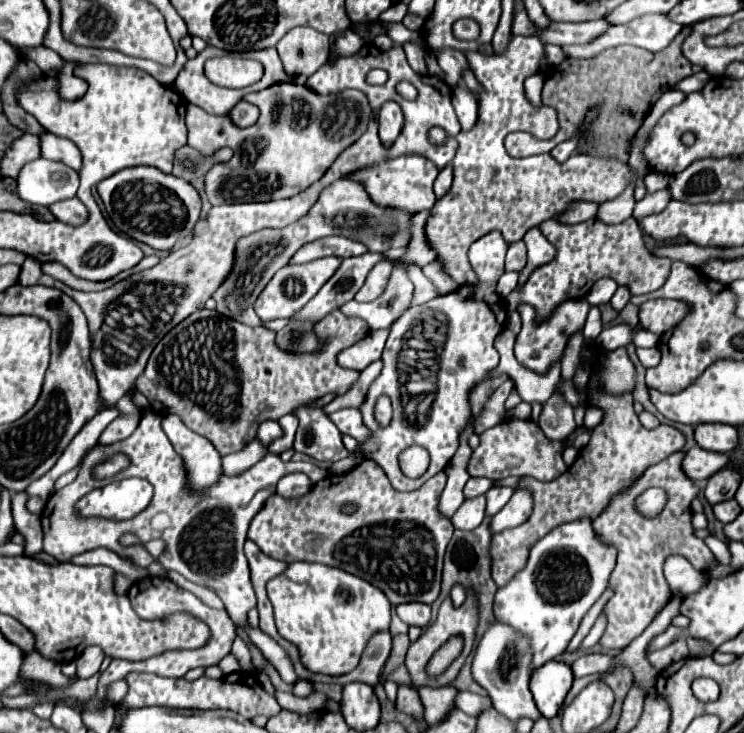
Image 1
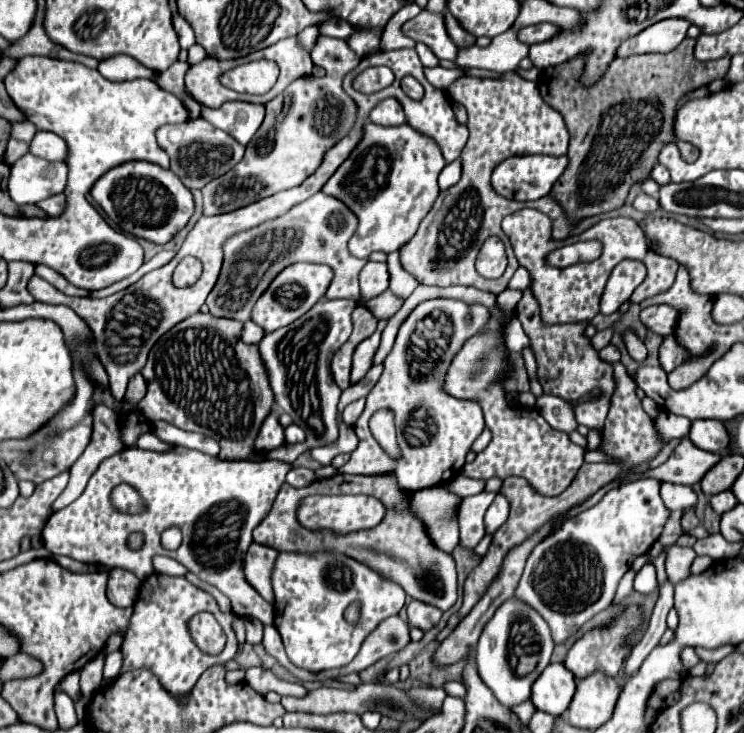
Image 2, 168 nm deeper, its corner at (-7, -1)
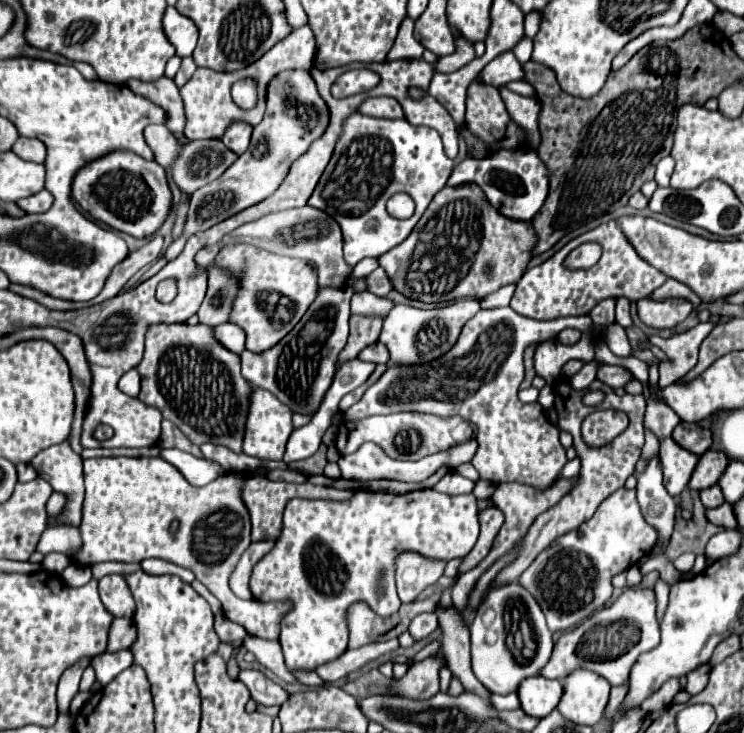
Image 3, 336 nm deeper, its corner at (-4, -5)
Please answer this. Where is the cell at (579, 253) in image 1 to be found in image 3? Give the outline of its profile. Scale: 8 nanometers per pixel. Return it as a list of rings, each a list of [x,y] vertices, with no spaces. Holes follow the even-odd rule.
[[[608,221],[572,239],[568,245],[564,245],[558,253],[554,253],[542,265],[528,269],[516,283],[516,291],[510,301],[510,307],[518,315],[538,319],[538,321],[552,321],[552,319],[568,317],[568,315],[588,315],[592,307],[600,303],[602,299],[628,297],[630,301],[638,301],[650,295],[660,285],[664,285],[664,281],[666,277],[658,269],[654,269],[642,257],[638,257],[638,253],[634,251],[634,247],[630,247],[630,243],[626,241],[618,225],[614,221]],[[588,241],[594,241],[602,247],[600,261],[592,265],[590,269],[576,269],[576,271],[566,269],[564,267],[566,255],[580,243],[588,243]]]

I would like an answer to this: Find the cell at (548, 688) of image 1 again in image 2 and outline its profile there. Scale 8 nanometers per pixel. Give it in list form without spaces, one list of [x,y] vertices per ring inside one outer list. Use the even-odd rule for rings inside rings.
[[[551,663],[533,683],[531,701],[539,711],[559,717],[575,695],[575,677],[563,663]]]

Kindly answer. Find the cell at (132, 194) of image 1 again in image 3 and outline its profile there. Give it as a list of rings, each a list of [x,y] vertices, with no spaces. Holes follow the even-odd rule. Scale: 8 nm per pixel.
[[[126,149],[110,151],[84,165],[72,179],[72,197],[96,221],[138,239],[152,235],[162,225],[170,213],[172,201],[164,167]]]

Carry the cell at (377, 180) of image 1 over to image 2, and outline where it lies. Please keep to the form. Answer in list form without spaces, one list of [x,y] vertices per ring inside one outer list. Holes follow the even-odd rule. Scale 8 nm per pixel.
[[[367,123],[363,141],[323,187],[323,193],[347,203],[361,223],[357,233],[349,239],[349,253],[367,259],[373,251],[391,253],[405,245],[439,195],[437,177],[443,167],[445,159],[439,145],[407,123],[399,127]]]

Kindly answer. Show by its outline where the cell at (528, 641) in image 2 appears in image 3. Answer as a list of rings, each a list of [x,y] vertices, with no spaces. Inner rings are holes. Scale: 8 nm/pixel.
[[[518,581],[494,587],[486,595],[486,601],[482,601],[470,623],[470,643],[476,679],[490,693],[498,695],[514,693],[522,679],[538,675],[538,669],[546,665],[554,647],[552,631],[546,627],[538,601]]]

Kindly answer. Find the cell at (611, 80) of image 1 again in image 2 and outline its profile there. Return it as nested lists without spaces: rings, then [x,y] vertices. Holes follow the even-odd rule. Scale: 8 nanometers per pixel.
[[[689,37],[667,55],[615,57],[601,79],[589,87],[581,83],[585,63],[587,57],[577,55],[571,61],[543,71],[539,77],[543,99],[561,111],[571,133],[567,151],[569,165],[553,185],[553,197],[557,197],[569,217],[577,221],[621,207],[629,187],[649,173],[661,147],[673,139],[671,117],[679,97],[715,79],[723,79],[727,73],[727,67],[697,61],[693,57],[693,39]]]

